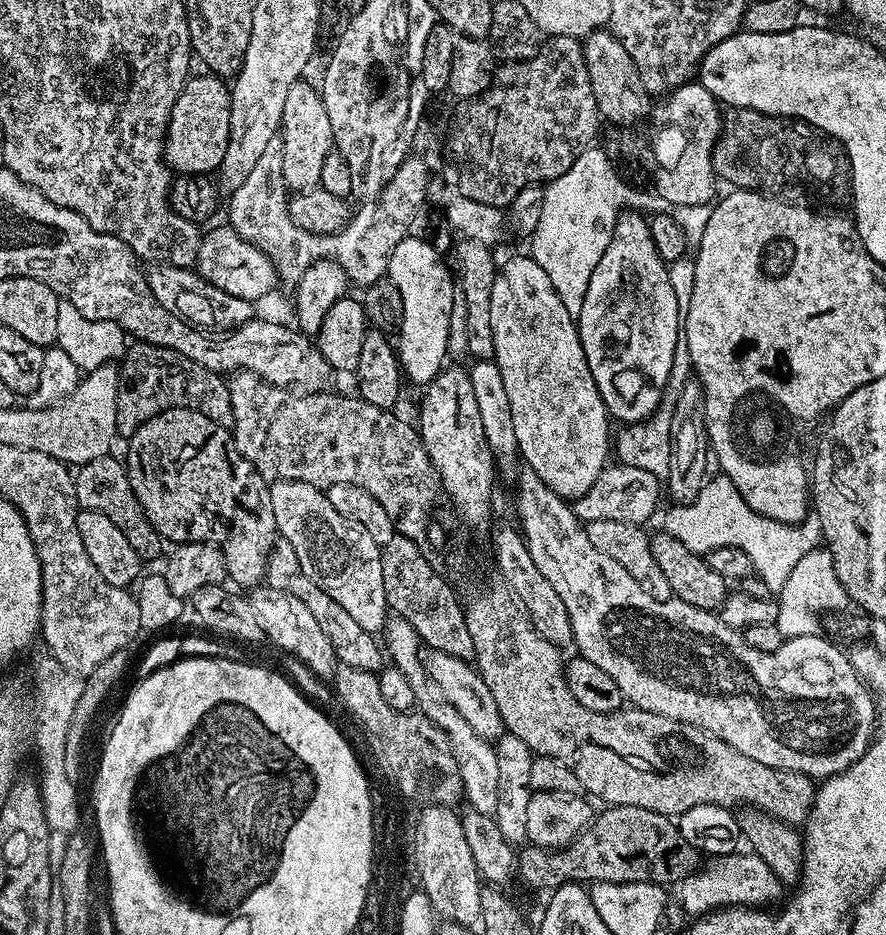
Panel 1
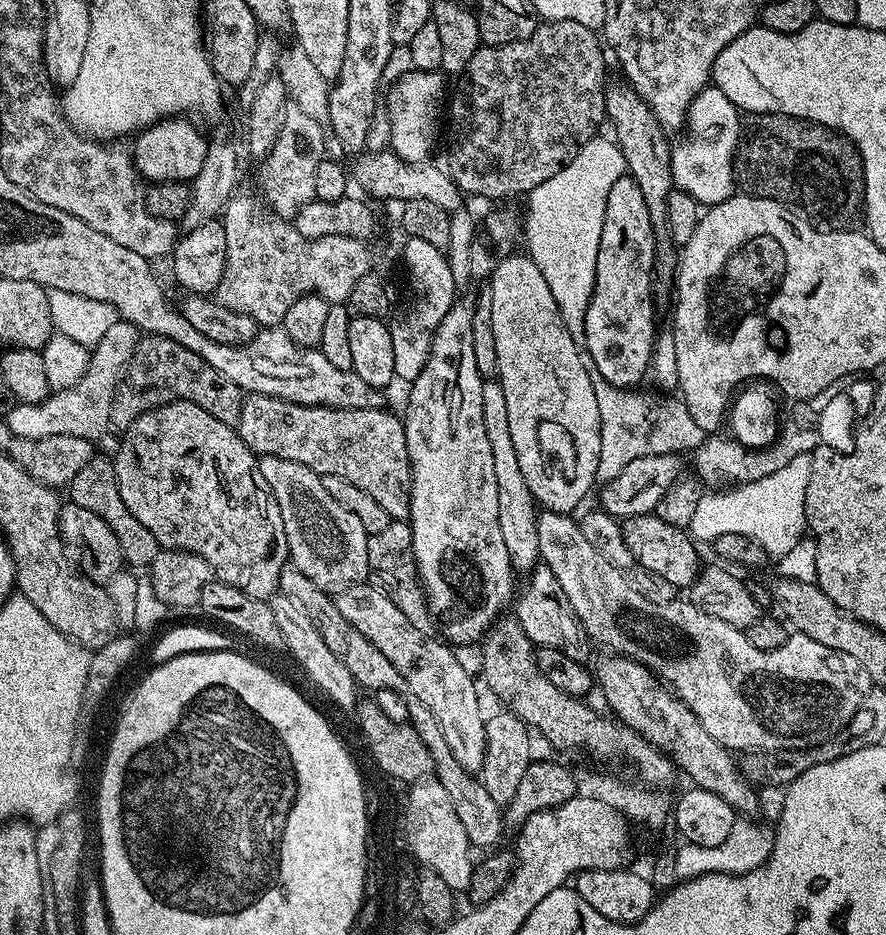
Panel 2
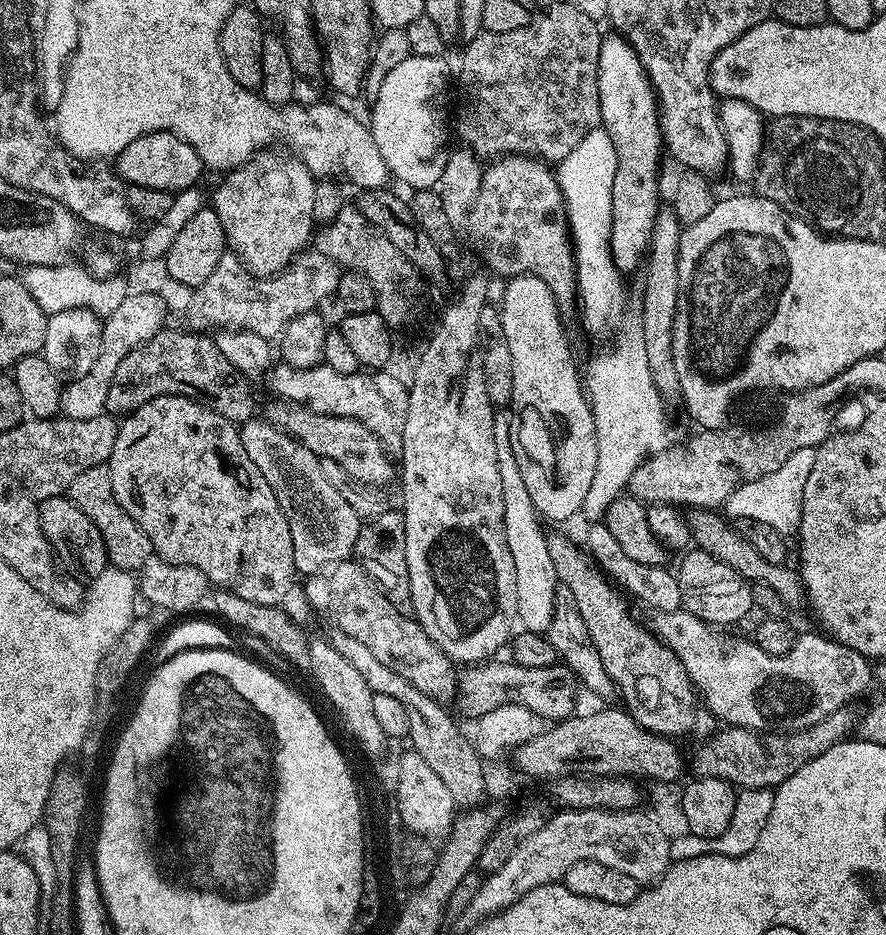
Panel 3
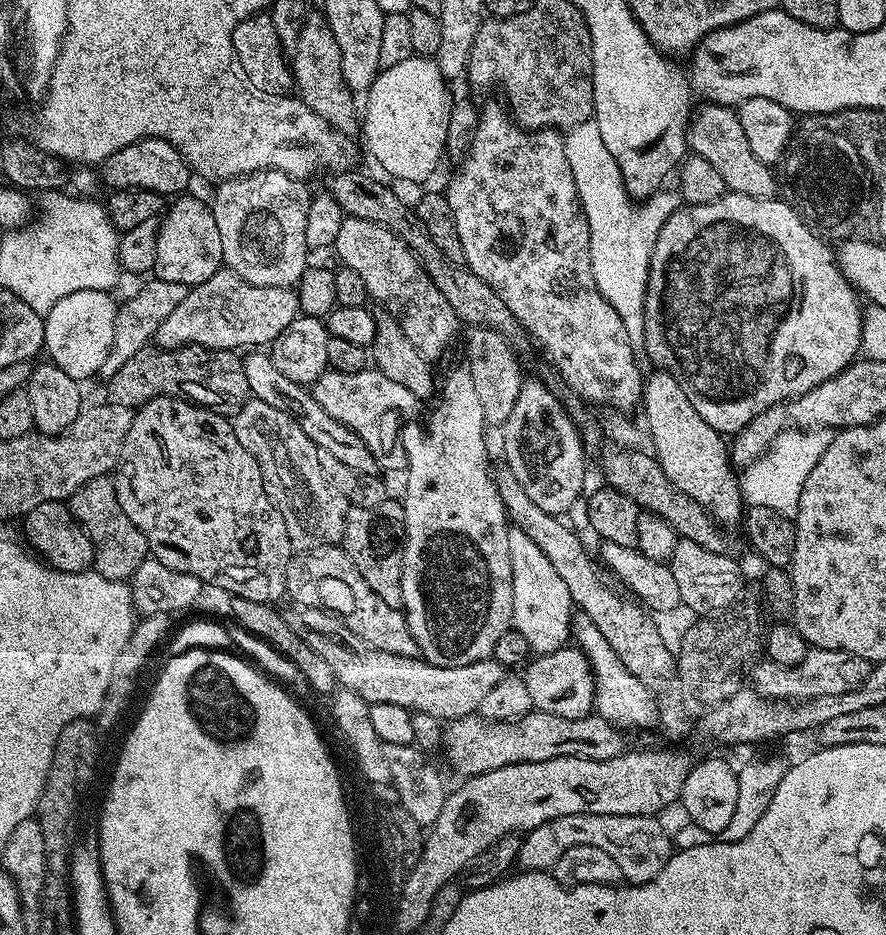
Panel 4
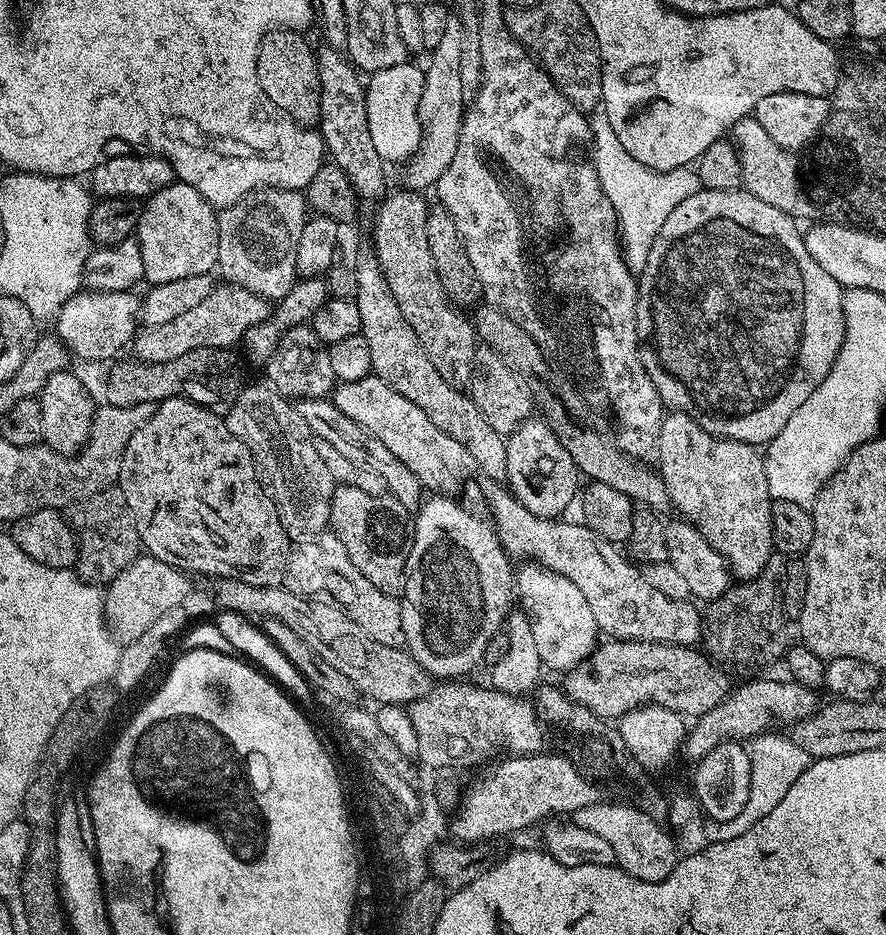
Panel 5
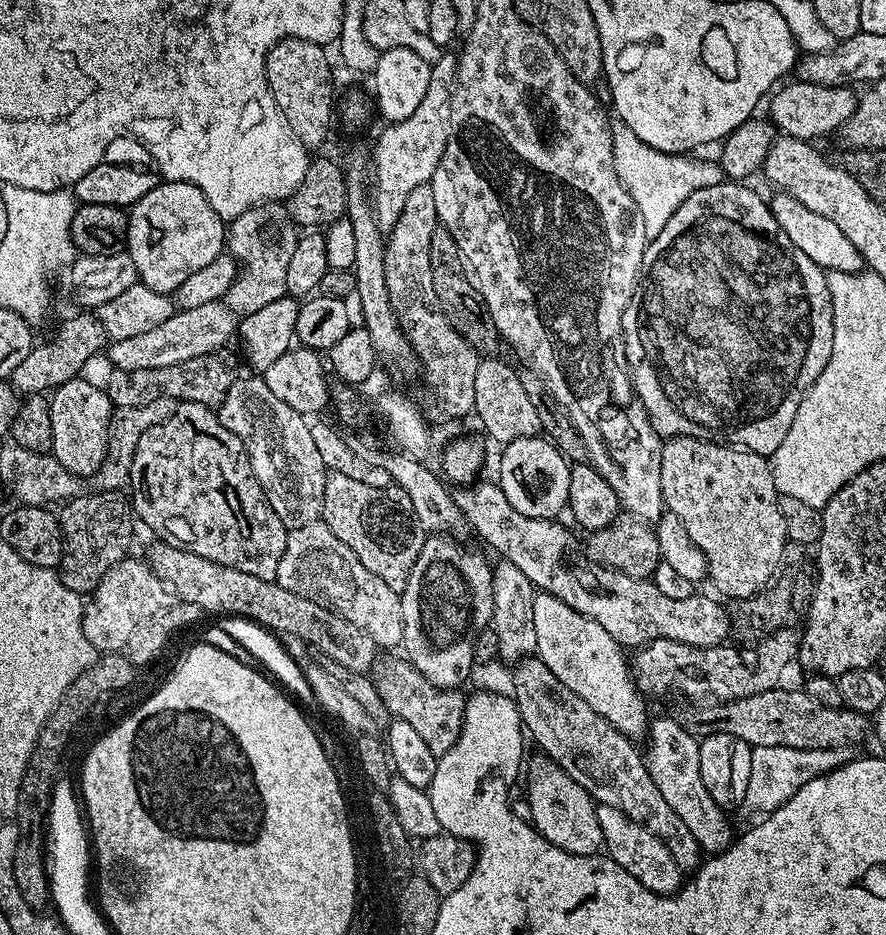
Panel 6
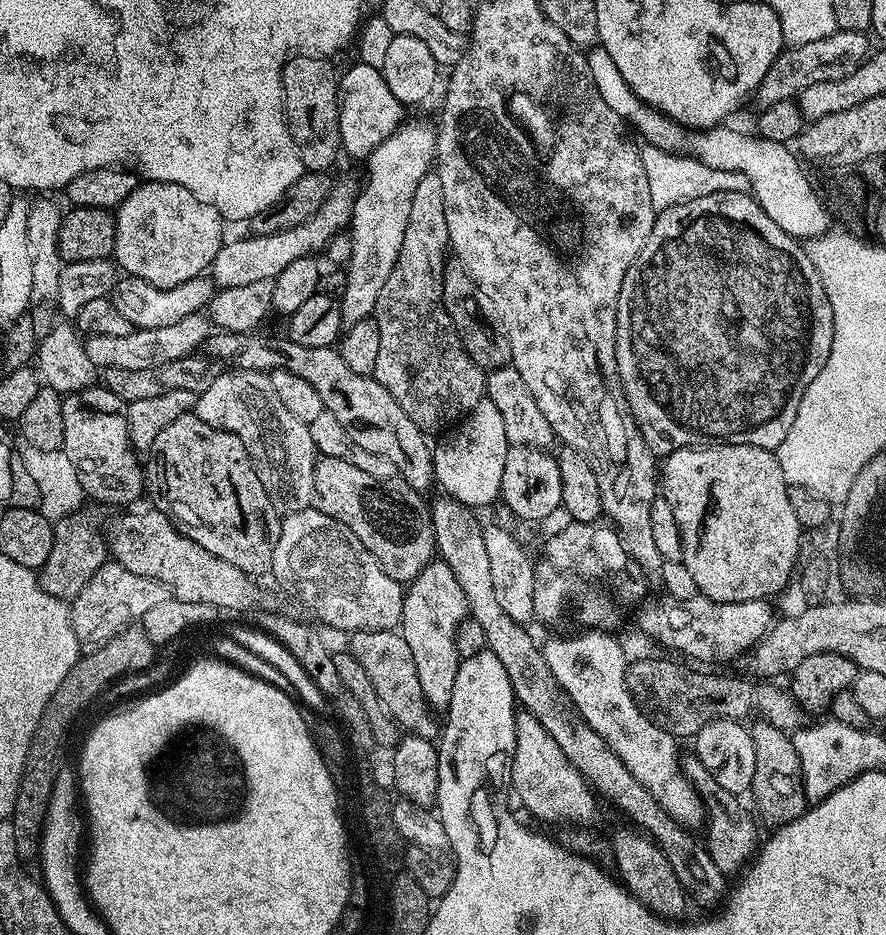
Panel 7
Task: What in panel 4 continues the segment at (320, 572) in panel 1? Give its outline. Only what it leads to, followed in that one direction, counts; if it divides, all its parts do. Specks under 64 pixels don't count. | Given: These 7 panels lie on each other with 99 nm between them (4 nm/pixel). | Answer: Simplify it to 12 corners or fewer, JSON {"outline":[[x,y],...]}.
{"outline":[[250,398],[232,429],[293,549],[339,545],[346,512],[316,444]]}

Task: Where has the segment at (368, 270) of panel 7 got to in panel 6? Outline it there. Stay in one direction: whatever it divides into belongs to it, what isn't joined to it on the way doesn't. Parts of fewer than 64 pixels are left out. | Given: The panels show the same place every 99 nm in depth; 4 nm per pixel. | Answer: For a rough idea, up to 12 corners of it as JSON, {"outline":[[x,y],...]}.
{"outline":[[457,57],[434,61],[414,114],[370,151],[370,199],[391,233],[450,138]]}

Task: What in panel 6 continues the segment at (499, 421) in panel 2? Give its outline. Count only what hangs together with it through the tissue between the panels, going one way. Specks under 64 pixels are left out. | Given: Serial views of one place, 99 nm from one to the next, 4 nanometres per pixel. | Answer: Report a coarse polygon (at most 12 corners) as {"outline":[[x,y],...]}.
{"outline":[[549,592],[535,655],[622,735],[650,715],[625,649]]}

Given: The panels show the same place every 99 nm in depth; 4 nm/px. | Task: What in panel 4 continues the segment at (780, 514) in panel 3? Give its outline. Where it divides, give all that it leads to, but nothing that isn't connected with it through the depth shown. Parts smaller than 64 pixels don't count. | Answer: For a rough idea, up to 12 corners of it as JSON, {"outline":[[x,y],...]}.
{"outline":[[822,428],[781,432],[743,469],[745,505],[795,517],[796,480],[826,454]]}

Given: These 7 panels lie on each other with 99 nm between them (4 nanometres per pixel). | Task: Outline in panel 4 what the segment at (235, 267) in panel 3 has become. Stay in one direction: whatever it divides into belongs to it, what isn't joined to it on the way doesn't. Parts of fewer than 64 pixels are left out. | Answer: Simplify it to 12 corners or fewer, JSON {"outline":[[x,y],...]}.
{"outline":[[221,267],[160,323],[157,348],[252,350],[301,315],[291,288]]}

